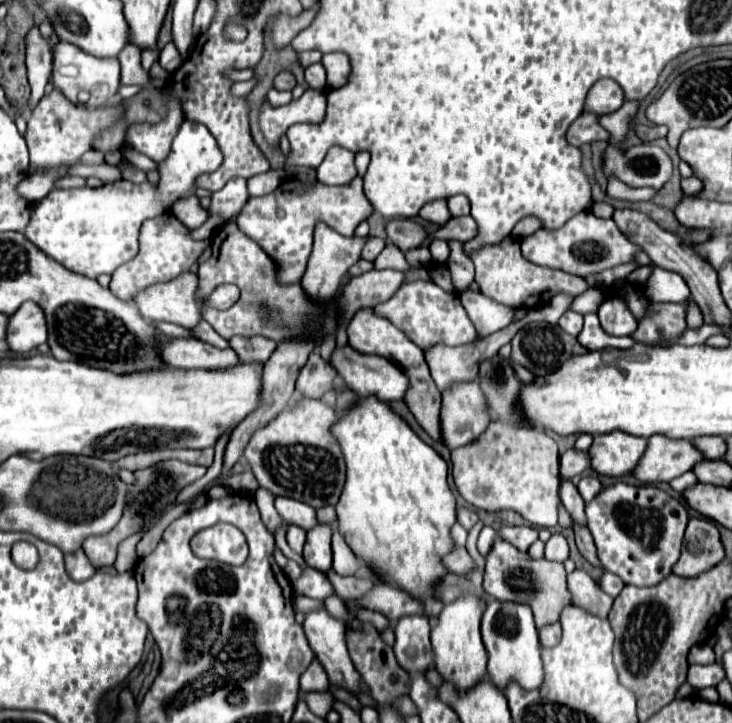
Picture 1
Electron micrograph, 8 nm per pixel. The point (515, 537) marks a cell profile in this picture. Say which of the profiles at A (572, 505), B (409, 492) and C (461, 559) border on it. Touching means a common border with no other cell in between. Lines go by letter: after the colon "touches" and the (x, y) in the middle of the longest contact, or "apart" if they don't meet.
A: apart
B: apart
C: apart

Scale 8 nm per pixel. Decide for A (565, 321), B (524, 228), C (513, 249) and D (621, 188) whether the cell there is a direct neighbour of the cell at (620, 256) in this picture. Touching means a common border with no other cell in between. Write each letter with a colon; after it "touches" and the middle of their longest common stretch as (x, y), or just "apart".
A: apart
B: touches (531, 233)
C: touches (546, 266)
D: apart

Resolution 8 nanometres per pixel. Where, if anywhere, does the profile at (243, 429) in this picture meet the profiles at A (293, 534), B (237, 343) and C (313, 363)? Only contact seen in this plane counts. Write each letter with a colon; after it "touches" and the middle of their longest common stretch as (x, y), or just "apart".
A: apart
B: touches (269, 357)
C: touches (301, 369)

